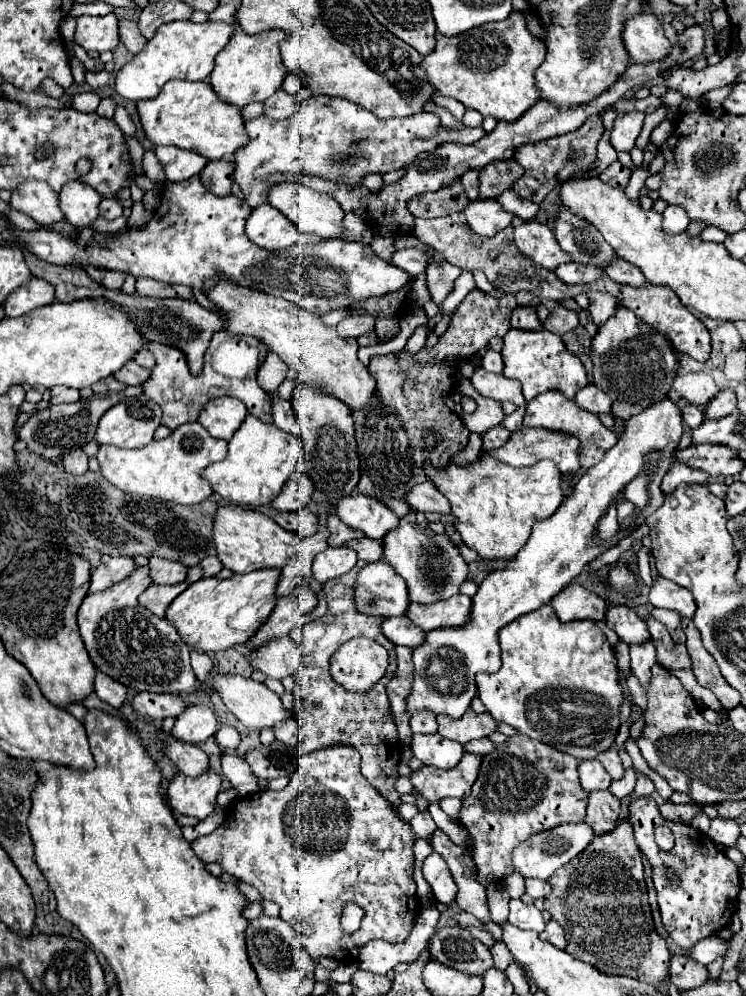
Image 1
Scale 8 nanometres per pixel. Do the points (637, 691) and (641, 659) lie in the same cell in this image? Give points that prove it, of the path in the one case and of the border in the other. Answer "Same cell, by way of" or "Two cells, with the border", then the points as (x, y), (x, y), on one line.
Two cells, with the border (631, 672), (638, 678), (640, 686), (647, 693)

